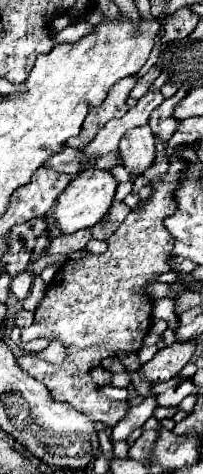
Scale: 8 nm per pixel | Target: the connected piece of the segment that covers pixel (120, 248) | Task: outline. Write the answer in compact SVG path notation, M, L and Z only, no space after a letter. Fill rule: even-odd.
M176 152L170 156L170 164L168 174L154 184L154 194L148 200L142 200L140 208L132 210L120 228L108 238L108 250L104 254L88 254L82 260L68 260L58 268L54 280L46 288L44 300L34 312L36 326L22 328L24 342L40 336L62 340L66 346L66 360L62 364L50 364L28 354L18 358L18 366L40 380L52 392L54 400L68 402L90 420L108 426L120 422L130 406L100 396L88 372L98 366L102 358L114 356L118 350L138 352L142 338L150 330L152 300L142 292L142 288L148 282L154 282L156 274L170 270L172 238L162 220L176 208L172 192L176 190L176 180L184 170L184 162Z

